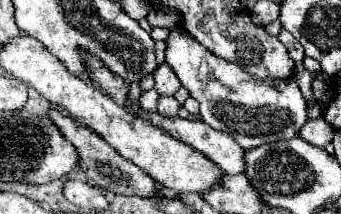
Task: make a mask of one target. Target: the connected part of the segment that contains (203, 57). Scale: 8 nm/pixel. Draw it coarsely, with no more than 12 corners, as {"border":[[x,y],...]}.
{"border":[[183,29],[165,61],[243,149],[307,121],[293,77],[253,79]]}

